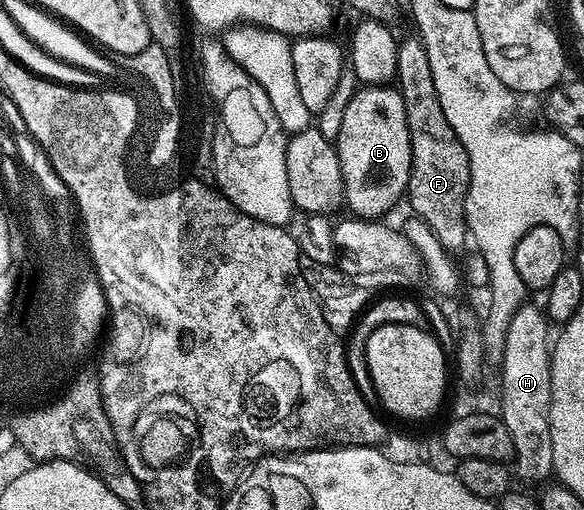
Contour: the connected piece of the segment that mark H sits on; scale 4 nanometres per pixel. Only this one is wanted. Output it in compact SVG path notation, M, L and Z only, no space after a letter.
M525 302L511 319L506 332L504 359L498 364L500 368L500 409L498 412L503 417L504 425L510 430L511 440L514 441L515 479L517 481L520 479L524 484L544 486L554 476L554 446L550 442L550 426L548 425L548 415L552 405L552 353L550 336L548 340L549 321L537 305L536 308L532 302Z

